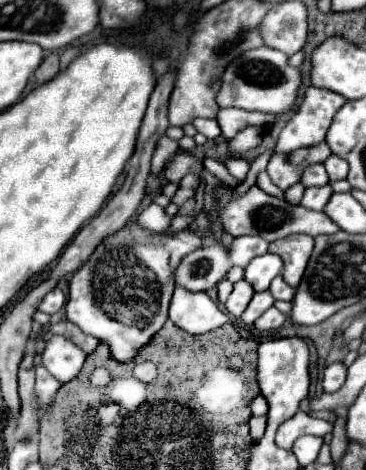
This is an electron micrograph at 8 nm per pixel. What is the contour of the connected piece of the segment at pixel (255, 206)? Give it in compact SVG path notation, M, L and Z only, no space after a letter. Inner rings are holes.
M251 186L247 190L247 194L243 194L243 196L235 196L231 188L221 188L217 192L217 198L223 204L223 210L221 210L223 228L233 236L253 234L253 236L265 238L267 242L273 242L273 240L279 240L279 238L285 238L291 234L309 234L315 238L321 234L337 234L339 232L339 226L323 212L315 212L305 206L293 206L281 198L265 194L259 186Z

